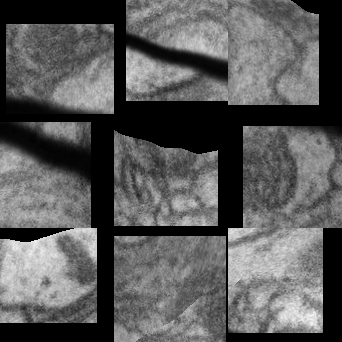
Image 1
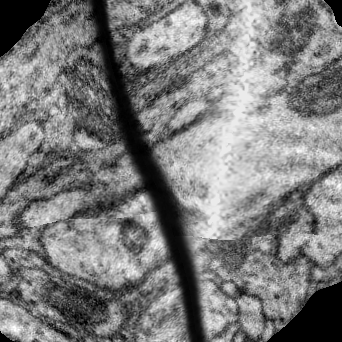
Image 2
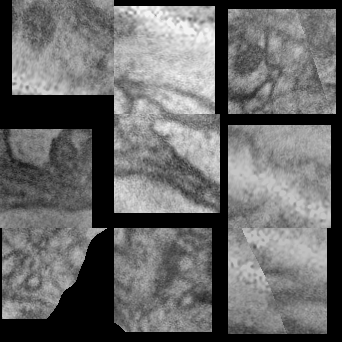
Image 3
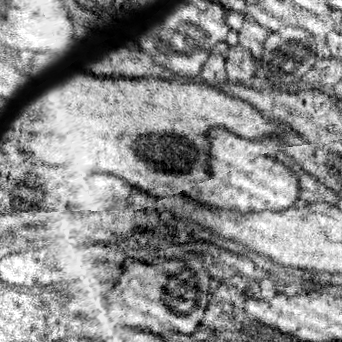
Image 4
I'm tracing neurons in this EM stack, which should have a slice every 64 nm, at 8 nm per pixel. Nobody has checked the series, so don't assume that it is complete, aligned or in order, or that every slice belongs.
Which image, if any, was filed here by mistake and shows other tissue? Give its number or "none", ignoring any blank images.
none

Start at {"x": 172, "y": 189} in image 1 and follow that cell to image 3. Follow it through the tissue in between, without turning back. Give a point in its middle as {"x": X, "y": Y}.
{"x": 264, "y": 91}

